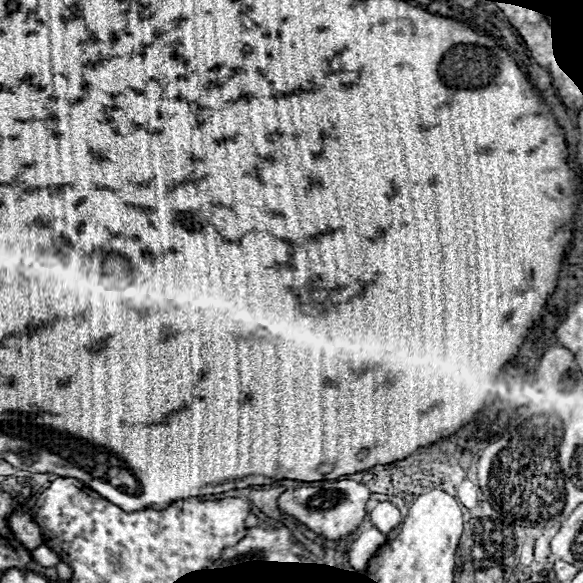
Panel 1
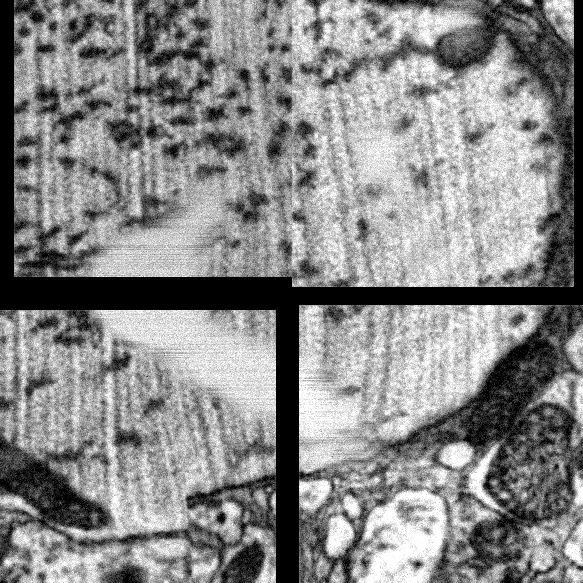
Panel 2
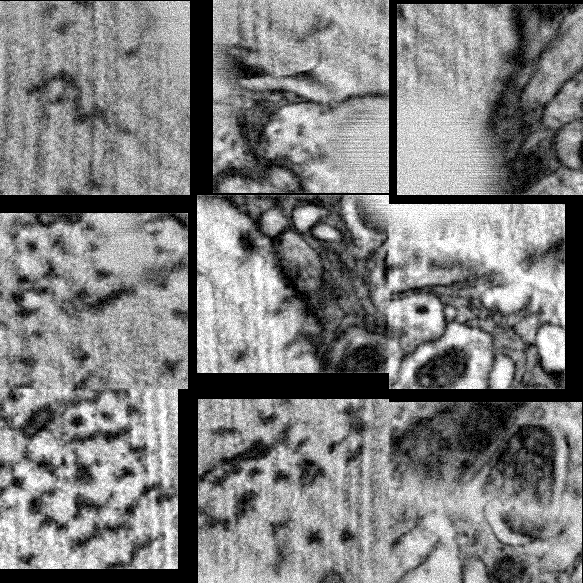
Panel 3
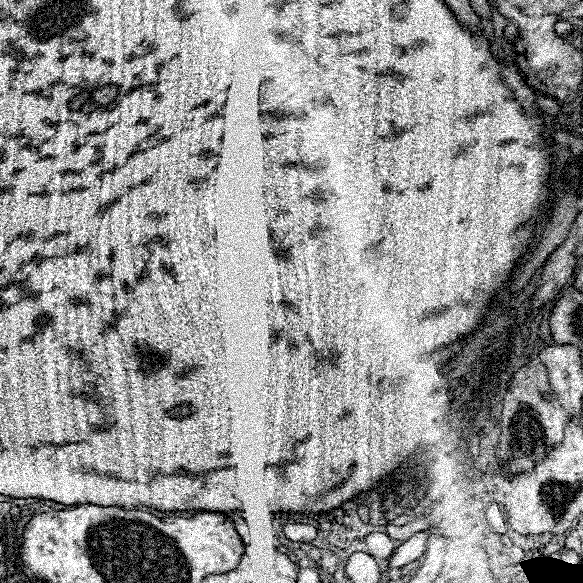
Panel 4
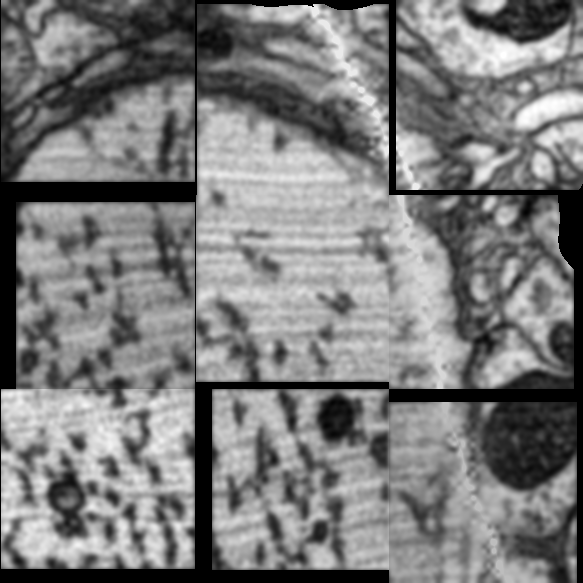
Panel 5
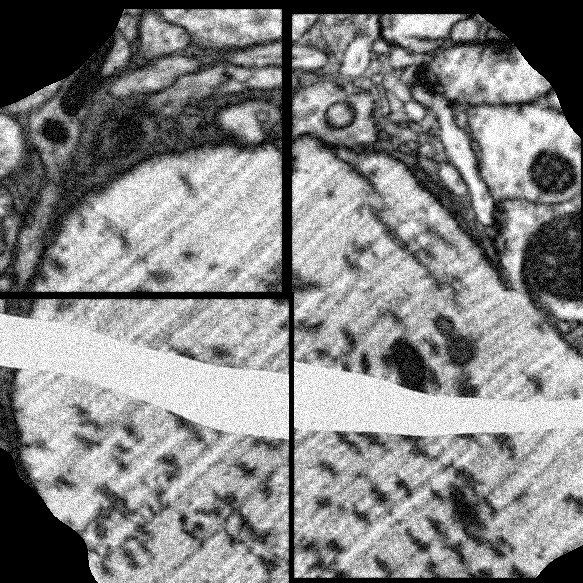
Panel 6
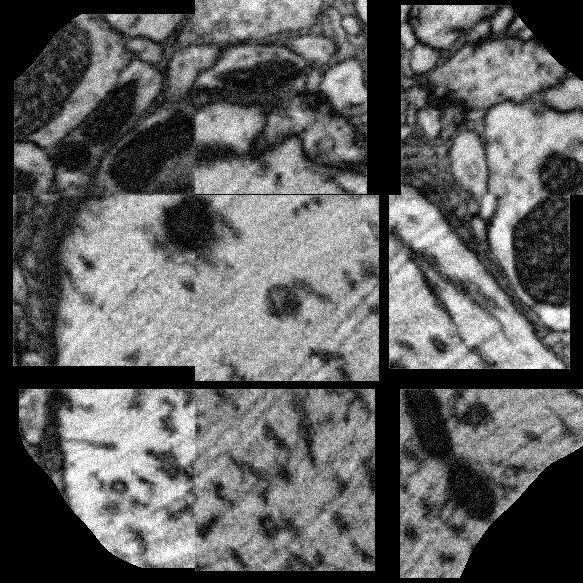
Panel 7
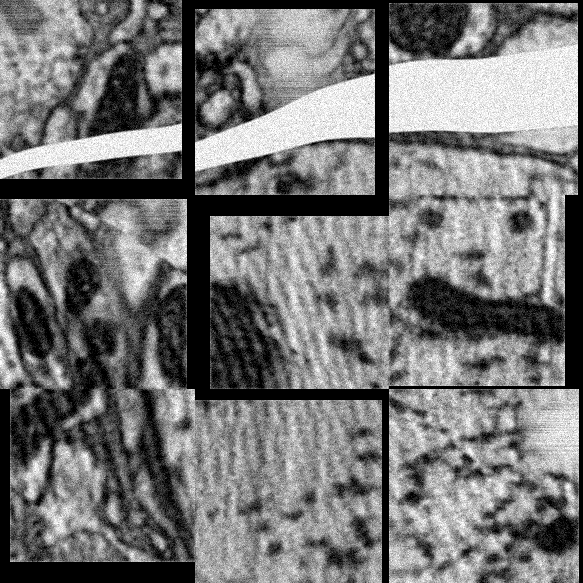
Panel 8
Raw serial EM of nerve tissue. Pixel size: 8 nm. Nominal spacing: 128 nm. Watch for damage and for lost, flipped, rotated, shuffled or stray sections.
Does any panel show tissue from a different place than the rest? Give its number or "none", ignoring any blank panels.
none

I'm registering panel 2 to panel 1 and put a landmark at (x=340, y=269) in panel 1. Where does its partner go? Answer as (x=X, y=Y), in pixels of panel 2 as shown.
(x=335, y=251)

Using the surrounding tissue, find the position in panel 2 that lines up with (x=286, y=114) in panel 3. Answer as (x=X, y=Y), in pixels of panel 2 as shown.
(x=25, y=535)

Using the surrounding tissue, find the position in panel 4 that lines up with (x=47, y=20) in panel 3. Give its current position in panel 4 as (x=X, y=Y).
(x=287, y=239)

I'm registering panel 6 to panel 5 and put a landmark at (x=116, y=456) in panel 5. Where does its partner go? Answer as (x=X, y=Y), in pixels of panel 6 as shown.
(x=234, y=569)

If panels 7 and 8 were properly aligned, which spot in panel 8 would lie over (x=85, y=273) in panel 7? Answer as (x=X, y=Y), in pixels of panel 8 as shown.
(x=171, y=439)

